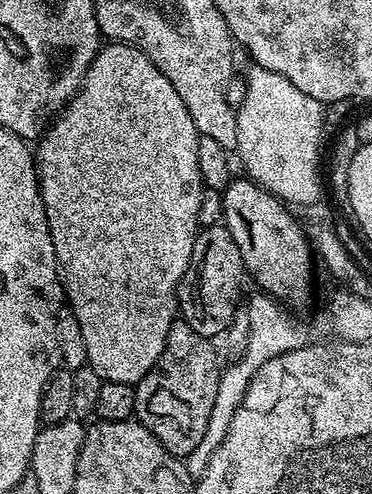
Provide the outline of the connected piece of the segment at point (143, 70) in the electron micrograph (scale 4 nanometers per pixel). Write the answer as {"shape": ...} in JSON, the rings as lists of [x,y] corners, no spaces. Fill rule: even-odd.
{"shape":[[[108,43],[101,48],[94,63],[90,63],[86,71],[84,81],[80,84],[80,92],[64,106],[62,115],[57,116],[39,138],[40,150],[37,148],[34,153],[36,178],[40,181],[42,203],[46,207],[46,223],[50,227],[54,255],[60,265],[66,301],[78,319],[78,327],[82,327],[82,339],[86,339],[88,365],[104,381],[132,385],[144,378],[150,367],[154,367],[158,355],[162,355],[166,347],[166,335],[172,322],[177,320],[180,280],[190,263],[190,255],[194,251],[200,225],[198,219],[198,203],[202,188],[198,171],[200,139],[200,132],[194,127],[194,119],[190,119],[190,111],[186,111],[186,103],[182,103],[178,91],[174,91],[174,83],[170,83],[170,79],[166,79],[166,75],[162,75],[162,71],[154,67],[154,63],[141,49],[123,43]]]}

